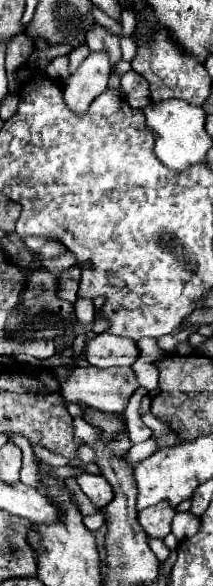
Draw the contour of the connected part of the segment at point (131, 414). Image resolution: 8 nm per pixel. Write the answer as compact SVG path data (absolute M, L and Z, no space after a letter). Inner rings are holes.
M144 387L137 389L130 397L124 412L127 419L127 433L133 444L145 441L152 436L152 431L142 422L138 412L141 400L146 394L148 394L148 391Z

